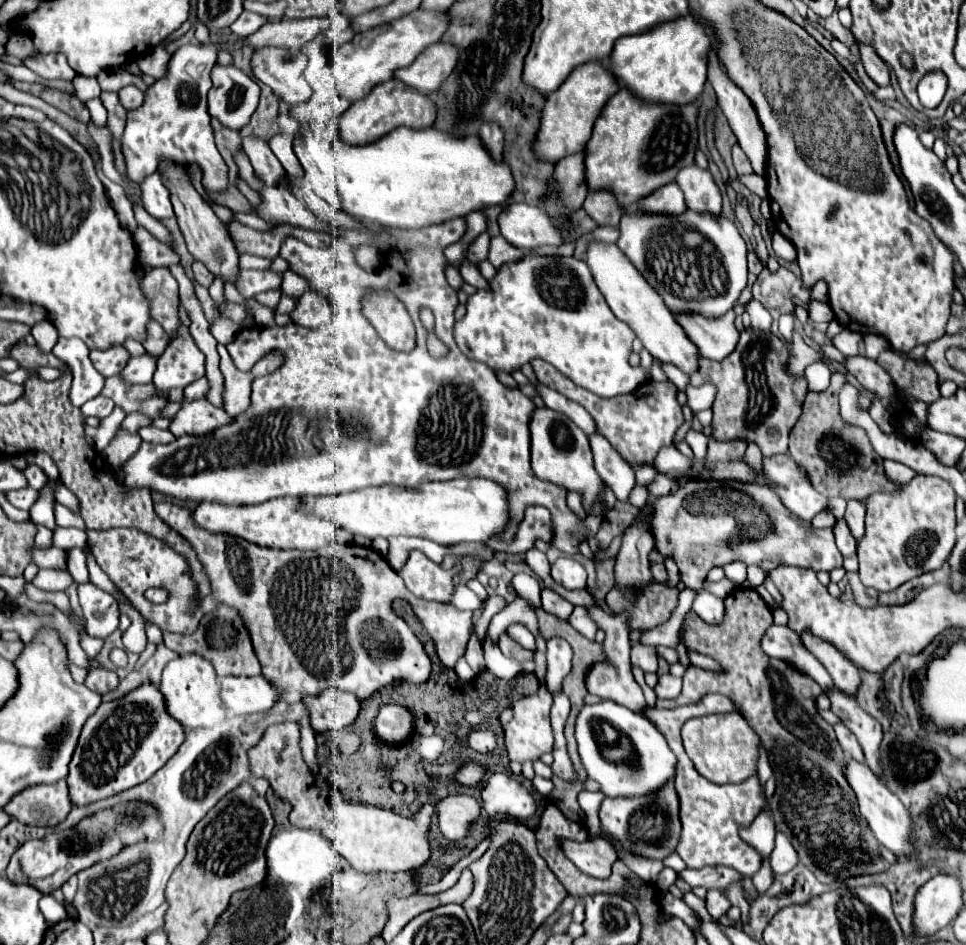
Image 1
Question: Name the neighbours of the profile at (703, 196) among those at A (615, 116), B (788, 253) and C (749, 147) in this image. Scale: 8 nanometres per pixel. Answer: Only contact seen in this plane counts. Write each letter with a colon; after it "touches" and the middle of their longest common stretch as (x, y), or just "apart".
A: touches (680, 169)
B: apart
C: apart

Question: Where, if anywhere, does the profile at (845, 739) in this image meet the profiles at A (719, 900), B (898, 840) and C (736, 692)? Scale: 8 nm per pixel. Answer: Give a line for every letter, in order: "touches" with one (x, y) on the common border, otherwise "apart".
A: apart
B: touches (854, 759)
C: touches (837, 740)

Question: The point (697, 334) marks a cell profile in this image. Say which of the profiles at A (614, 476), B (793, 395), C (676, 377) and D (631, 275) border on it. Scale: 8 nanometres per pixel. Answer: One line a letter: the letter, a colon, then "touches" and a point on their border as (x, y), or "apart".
A: apart
B: touches (725, 356)
C: apart
D: touches (688, 335)

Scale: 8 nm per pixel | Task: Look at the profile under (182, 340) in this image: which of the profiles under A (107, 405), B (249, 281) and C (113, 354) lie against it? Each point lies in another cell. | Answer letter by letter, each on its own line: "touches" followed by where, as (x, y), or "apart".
A: apart
B: apart
C: apart

